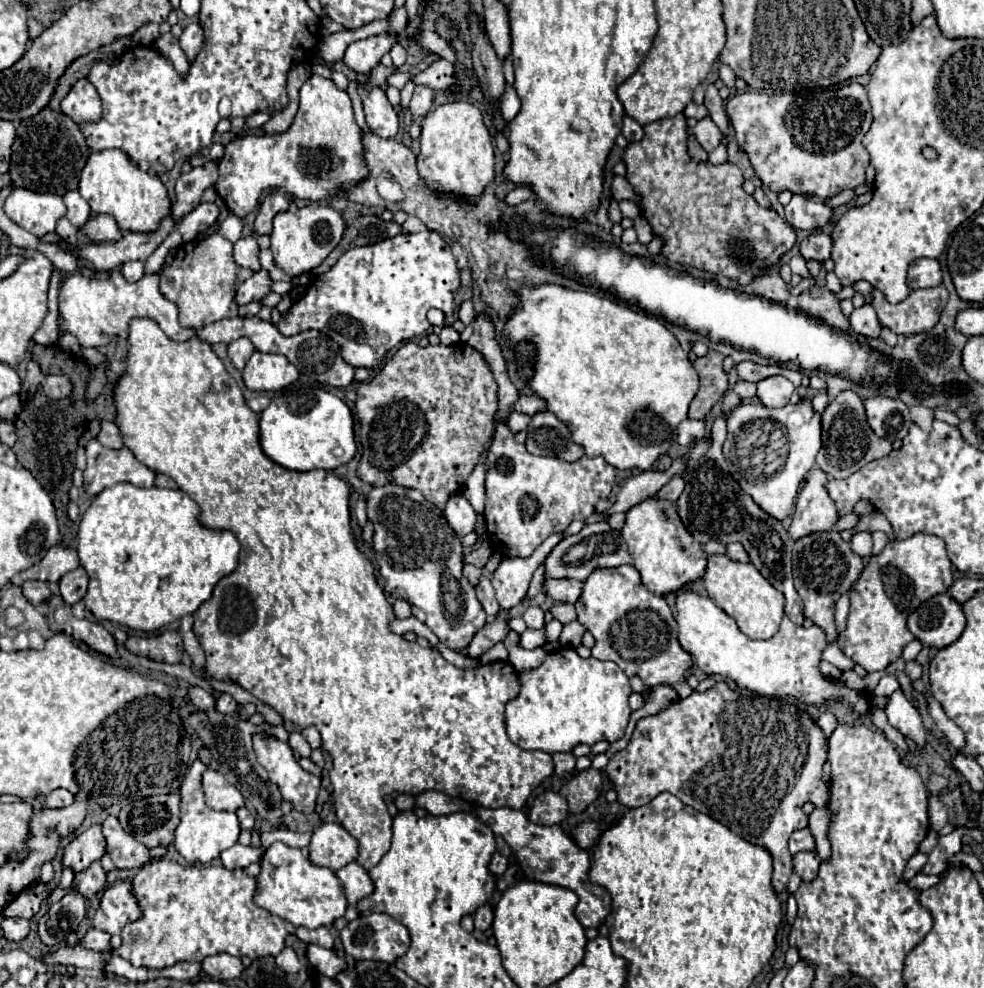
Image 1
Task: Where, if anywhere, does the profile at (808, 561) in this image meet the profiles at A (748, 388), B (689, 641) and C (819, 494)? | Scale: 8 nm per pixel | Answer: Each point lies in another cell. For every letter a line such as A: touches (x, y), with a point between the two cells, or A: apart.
A: apart
B: touches (823, 631)
C: touches (813, 531)

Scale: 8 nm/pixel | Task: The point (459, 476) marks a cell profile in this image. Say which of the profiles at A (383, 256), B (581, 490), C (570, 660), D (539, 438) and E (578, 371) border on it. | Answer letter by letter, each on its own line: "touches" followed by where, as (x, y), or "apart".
A: touches (407, 341)
B: touches (489, 442)
C: apart
D: apart
E: apart

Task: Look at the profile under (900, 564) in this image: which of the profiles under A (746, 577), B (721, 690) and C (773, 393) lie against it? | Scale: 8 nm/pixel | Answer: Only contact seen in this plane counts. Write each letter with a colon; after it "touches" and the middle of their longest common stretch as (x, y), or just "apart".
A: apart
B: apart
C: apart

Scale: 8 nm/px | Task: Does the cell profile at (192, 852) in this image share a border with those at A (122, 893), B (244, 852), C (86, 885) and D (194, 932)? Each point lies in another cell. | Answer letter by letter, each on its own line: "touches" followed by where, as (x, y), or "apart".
A: apart
B: touches (227, 848)
C: apart
D: touches (198, 864)

